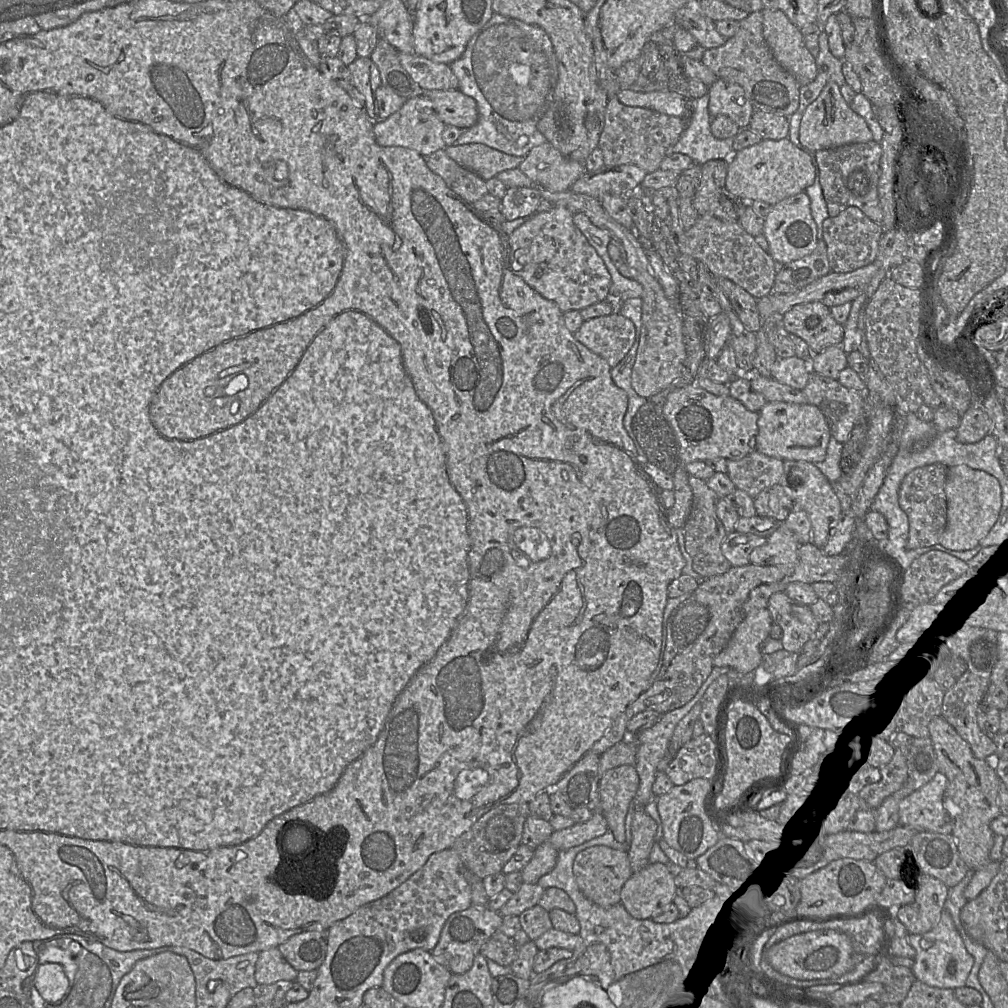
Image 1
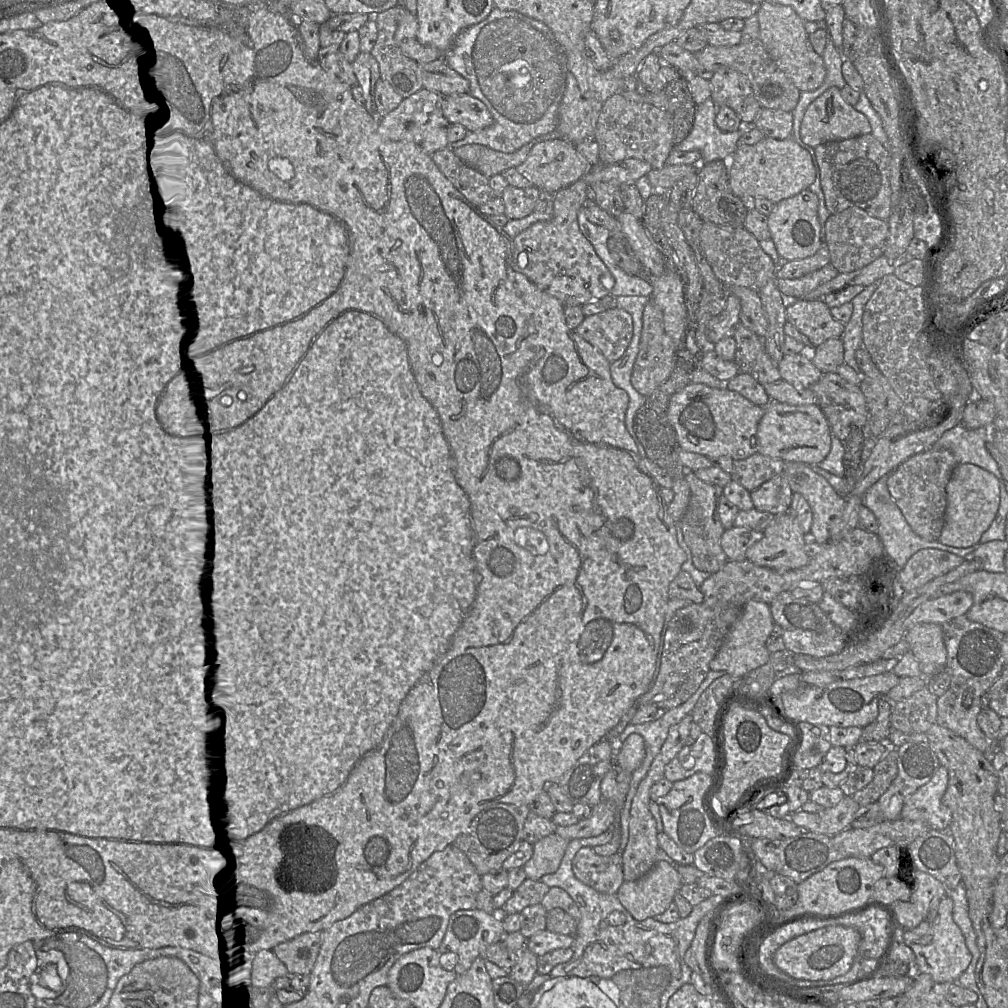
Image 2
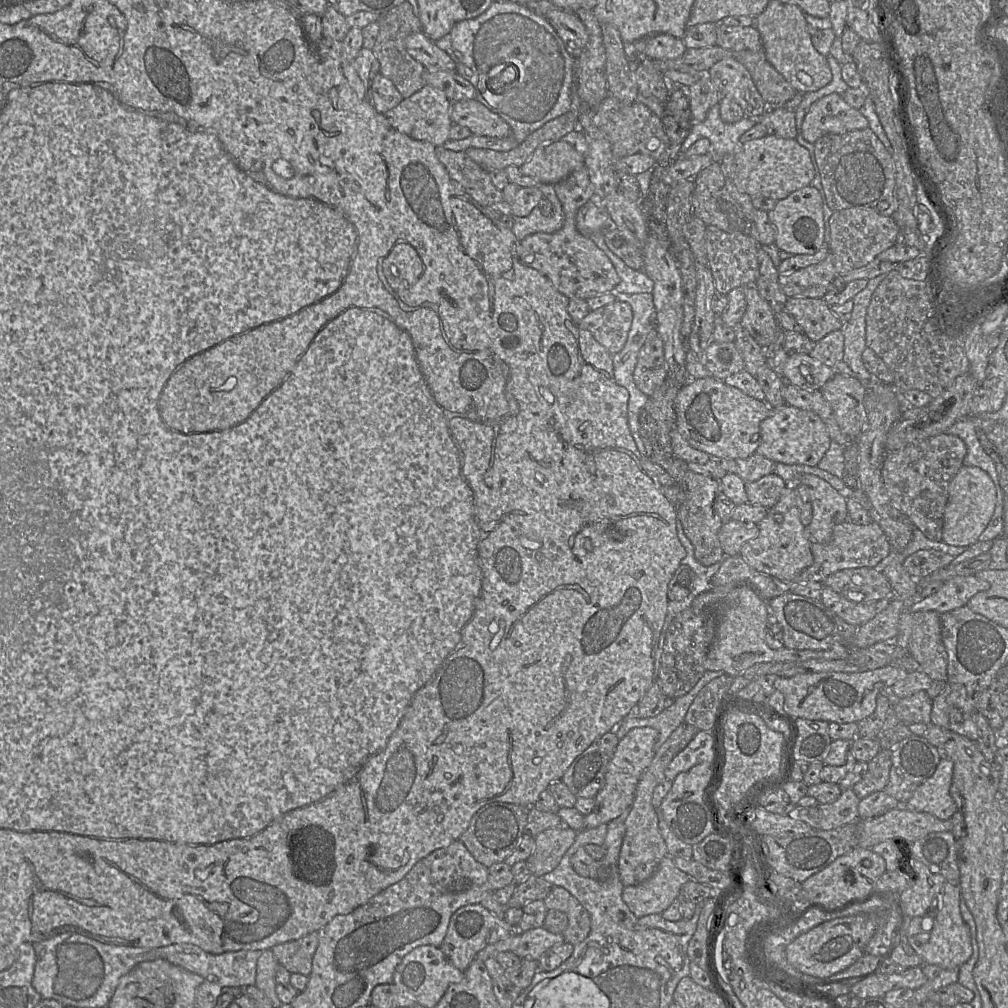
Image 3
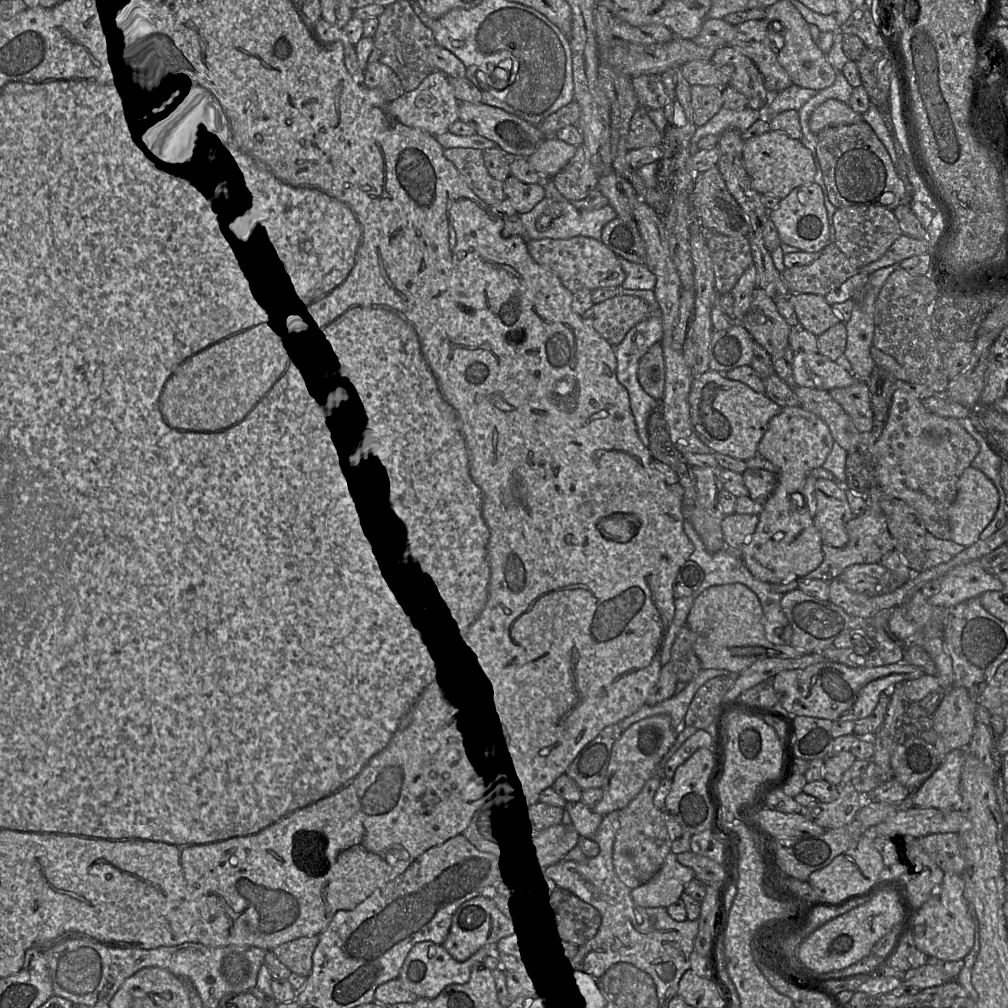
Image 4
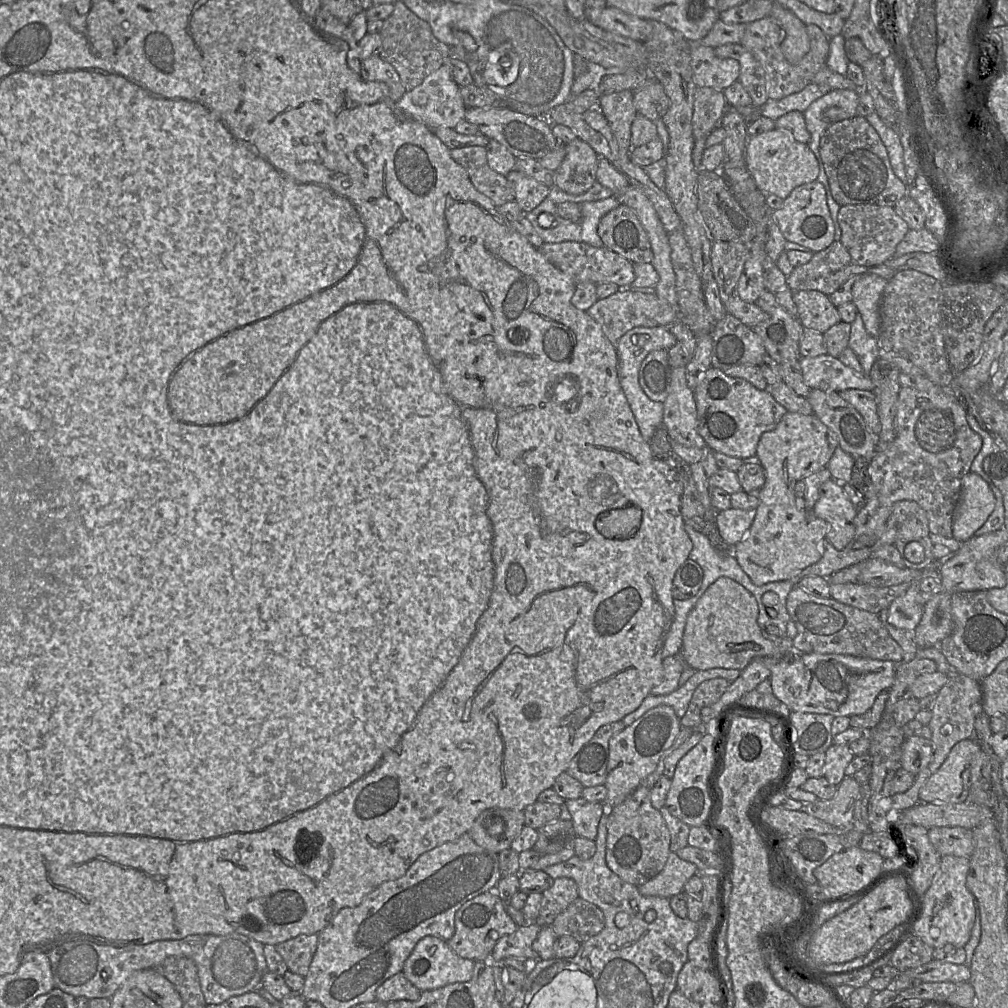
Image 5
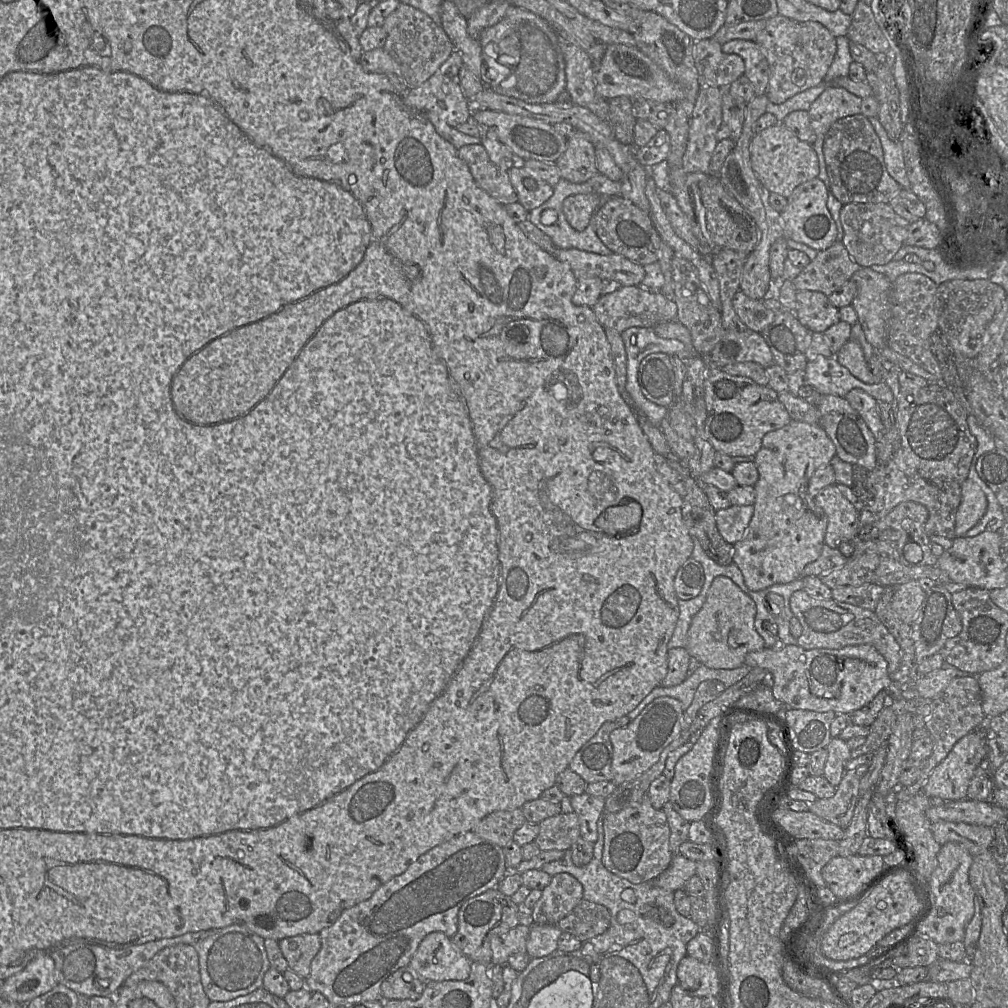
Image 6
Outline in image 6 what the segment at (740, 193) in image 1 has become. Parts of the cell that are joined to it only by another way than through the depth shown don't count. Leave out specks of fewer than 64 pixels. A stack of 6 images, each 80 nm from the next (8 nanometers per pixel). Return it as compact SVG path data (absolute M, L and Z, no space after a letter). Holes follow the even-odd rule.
M782 123L768 127L755 134L750 145L751 165L763 186L772 193L788 198L793 190L814 178L820 169L818 157L812 144L801 141Z

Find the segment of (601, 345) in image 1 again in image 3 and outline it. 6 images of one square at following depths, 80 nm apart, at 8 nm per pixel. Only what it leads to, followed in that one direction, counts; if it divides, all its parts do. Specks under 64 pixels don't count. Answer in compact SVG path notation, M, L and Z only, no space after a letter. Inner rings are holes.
M616 300L596 310L590 310L581 322L576 324L589 331L609 353L614 355L623 349L632 321L631 306Z

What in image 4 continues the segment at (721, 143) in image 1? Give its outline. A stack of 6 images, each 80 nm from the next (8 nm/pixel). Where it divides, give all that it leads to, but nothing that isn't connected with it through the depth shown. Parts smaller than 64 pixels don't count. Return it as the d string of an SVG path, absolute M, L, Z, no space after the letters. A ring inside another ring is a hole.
M722 107L720 109L720 111L715 114L705 125L697 127L695 130L695 133L691 139L691 155L697 151L697 142L703 138L706 137L708 135L716 135L716 136L721 136L725 131L729 130L729 129L735 129L738 130L739 132L745 132L749 127L751 127L757 120L761 119L761 118L770 118L770 117L765 117L763 111L759 111L759 110L755 110L755 109L751 109L749 107L746 107L744 109L738 109L738 110L731 110L731 109L727 109L725 107Z

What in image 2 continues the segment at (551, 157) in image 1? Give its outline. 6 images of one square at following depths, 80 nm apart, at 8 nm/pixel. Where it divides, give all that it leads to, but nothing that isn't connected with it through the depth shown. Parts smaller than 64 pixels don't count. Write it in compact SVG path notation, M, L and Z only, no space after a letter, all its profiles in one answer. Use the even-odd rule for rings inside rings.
M558 135L539 138L531 149L527 159L516 167L517 171L527 177L540 190L556 193L581 179L590 166L586 158L578 152L576 146Z

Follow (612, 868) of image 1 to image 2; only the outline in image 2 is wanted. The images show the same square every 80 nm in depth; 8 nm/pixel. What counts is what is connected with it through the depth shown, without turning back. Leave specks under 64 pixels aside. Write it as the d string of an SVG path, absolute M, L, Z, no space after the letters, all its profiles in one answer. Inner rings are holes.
M582 847L572 860L572 870L578 880L603 894L617 895L625 881L619 852L600 856L593 847Z

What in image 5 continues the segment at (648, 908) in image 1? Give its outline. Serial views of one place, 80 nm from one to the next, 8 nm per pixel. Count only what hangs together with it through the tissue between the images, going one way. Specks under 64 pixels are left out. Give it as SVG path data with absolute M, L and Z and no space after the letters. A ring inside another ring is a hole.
M671 852L663 870L645 884L638 886L643 896L671 898L684 891L687 881L698 874L695 864L681 859Z

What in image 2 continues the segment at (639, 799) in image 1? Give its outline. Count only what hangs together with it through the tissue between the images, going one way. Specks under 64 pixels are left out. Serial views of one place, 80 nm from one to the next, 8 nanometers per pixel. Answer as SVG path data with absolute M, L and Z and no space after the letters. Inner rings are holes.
M710 670L697 691L683 704L667 710L660 718L642 724L629 723L615 740L616 745L624 741L630 734L640 734L645 743L645 757L641 765L631 774L630 788L625 799L634 798L638 785L644 779L649 768L661 750L671 726L679 723L690 714L701 694L717 678L725 675L725 671Z

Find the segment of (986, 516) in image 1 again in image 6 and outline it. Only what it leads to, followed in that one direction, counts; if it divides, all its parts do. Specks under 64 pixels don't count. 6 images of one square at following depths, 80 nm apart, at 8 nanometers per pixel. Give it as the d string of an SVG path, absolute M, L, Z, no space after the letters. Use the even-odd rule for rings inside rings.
M967 478L962 484L961 503L956 513L955 535L966 536L987 511L988 501L982 489Z

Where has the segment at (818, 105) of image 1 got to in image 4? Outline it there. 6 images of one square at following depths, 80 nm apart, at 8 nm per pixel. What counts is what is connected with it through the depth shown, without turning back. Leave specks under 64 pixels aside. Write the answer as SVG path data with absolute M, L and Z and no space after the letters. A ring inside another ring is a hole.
M828 99L812 112L809 129L818 134L827 127L852 125L862 121L862 115L836 99Z

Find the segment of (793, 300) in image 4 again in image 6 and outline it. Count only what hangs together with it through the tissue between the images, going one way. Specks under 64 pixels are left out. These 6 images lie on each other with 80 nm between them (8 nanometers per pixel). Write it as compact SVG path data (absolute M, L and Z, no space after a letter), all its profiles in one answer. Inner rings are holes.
M798 291L796 300L795 315L812 333L823 333L841 321L839 309L820 291Z

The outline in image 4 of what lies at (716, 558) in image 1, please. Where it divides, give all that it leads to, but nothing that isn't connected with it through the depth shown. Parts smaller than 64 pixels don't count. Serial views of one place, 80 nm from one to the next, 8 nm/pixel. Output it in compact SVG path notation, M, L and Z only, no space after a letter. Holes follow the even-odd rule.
M720 466L692 467L696 486L696 501L691 511L691 516L686 520L693 526L709 553L715 553L726 548L721 529L721 522L725 516L718 500L718 493L723 489L721 470L723 469Z

